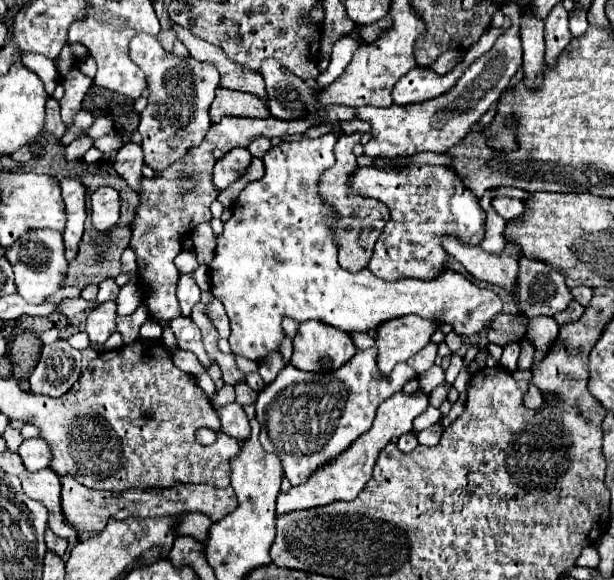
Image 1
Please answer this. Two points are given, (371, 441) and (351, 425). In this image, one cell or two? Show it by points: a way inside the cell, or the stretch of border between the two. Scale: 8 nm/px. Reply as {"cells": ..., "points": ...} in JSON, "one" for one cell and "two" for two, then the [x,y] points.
{"cells":"two","points":[[332,461],[336,456],[340,455],[340,452],[346,451],[354,440],[359,439],[360,436],[363,436],[370,430],[380,404],[385,402]]}

